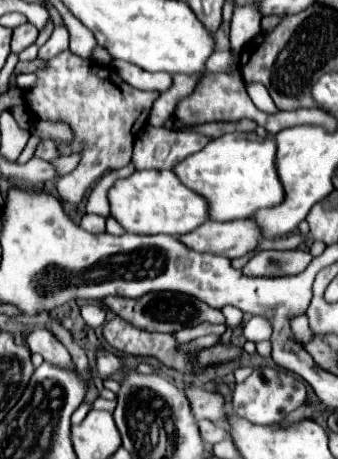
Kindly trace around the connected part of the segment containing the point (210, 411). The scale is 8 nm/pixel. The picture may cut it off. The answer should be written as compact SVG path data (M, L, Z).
M187 386L183 392L191 404L195 420L207 418L207 420L213 420L213 422L227 428L227 422L225 422L227 406L219 394L209 392L205 388L199 388L199 386Z

